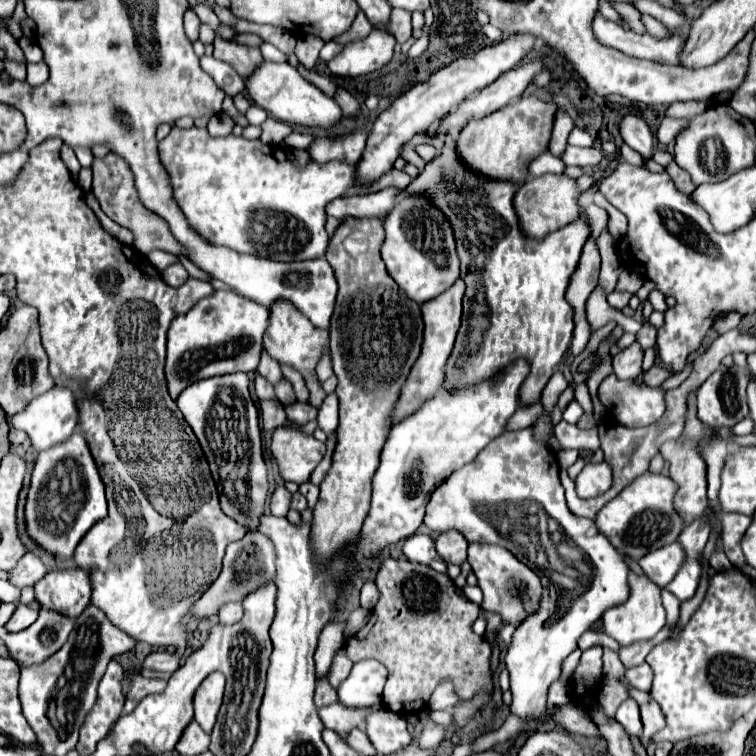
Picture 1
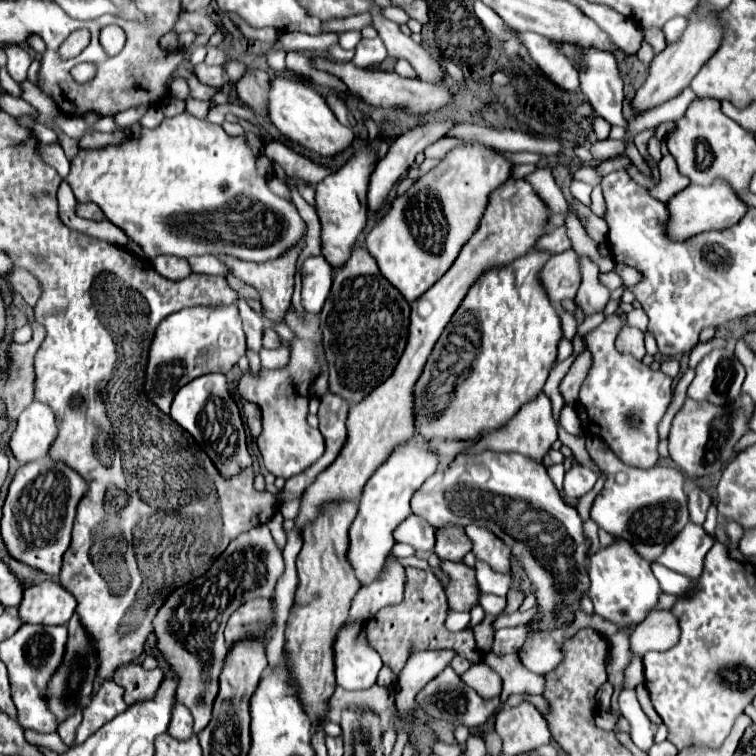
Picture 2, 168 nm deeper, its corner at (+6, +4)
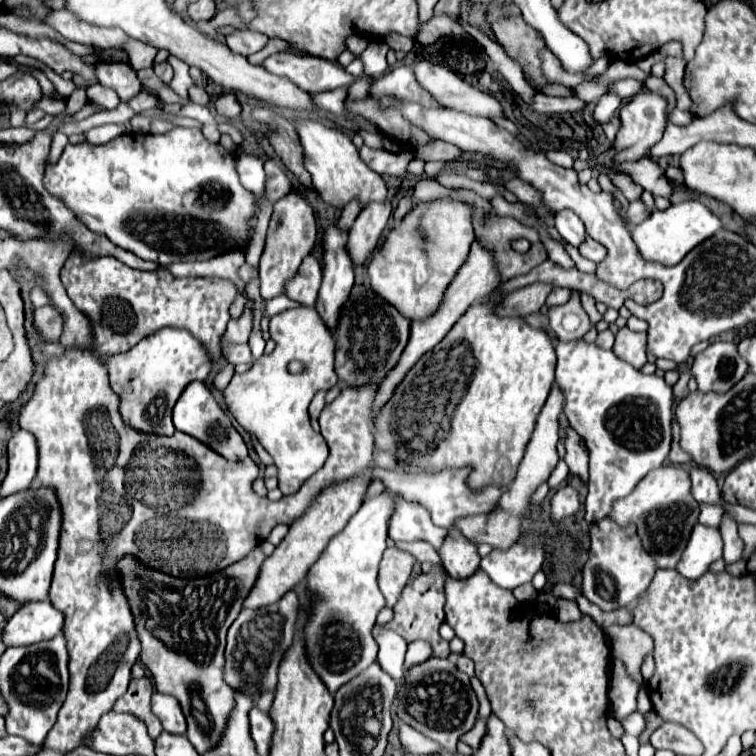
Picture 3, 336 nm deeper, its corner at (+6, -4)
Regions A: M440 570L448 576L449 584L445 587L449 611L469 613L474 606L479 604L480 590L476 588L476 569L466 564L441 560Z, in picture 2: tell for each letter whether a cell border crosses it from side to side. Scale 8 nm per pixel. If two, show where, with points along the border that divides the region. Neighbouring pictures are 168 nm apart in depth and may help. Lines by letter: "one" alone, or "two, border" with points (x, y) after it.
A: one

